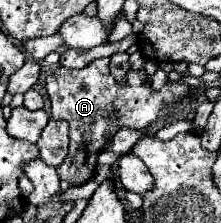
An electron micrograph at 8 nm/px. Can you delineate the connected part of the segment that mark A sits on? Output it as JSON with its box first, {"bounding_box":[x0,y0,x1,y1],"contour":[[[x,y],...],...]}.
{"bounding_box":[47,57,191,185],"contour":[[[109,57],[95,59],[85,69],[67,69],[57,67],[47,75],[47,93],[51,99],[51,117],[63,119],[69,123],[71,143],[69,153],[57,173],[69,185],[85,185],[93,179],[97,167],[97,155],[107,145],[107,137],[115,135],[119,129],[145,129],[151,125],[165,107],[177,107],[183,97],[191,95],[191,89],[181,83],[167,83],[161,91],[151,91],[151,85],[145,83],[147,73],[135,71],[129,73],[129,85],[117,85],[109,73]]]}

